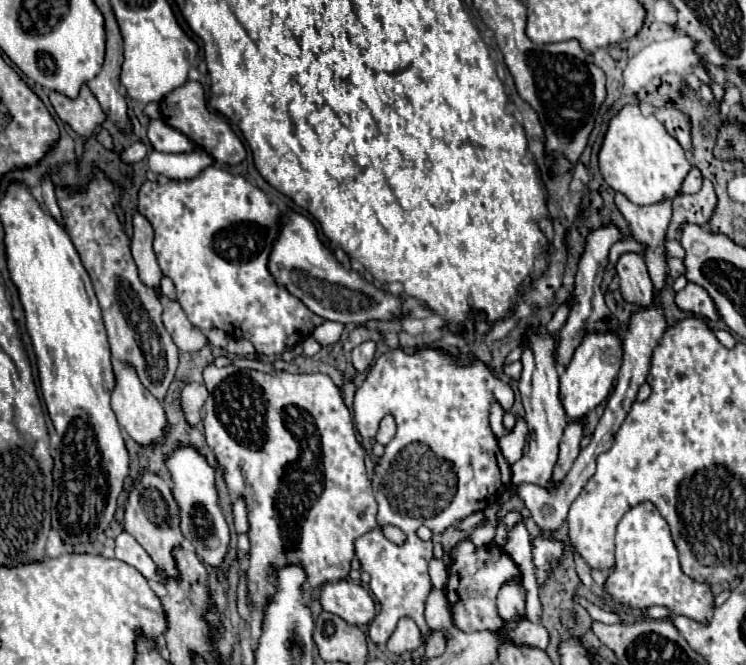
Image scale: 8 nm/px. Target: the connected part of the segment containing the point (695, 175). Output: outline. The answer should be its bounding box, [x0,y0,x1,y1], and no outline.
[681,167,703,193]

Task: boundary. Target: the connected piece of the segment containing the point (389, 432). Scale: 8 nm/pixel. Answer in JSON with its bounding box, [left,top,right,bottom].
[375,415,397,445]

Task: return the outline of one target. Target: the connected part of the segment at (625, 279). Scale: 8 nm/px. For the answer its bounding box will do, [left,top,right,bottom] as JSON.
[617,253,655,307]

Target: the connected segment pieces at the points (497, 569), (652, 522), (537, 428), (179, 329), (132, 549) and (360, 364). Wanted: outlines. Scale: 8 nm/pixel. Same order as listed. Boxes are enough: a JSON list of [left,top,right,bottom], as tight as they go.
[[445,539,521,633],[605,503,713,623],[511,329,567,489],[161,295,207,351],[115,533,163,583],[351,341,375,371]]

